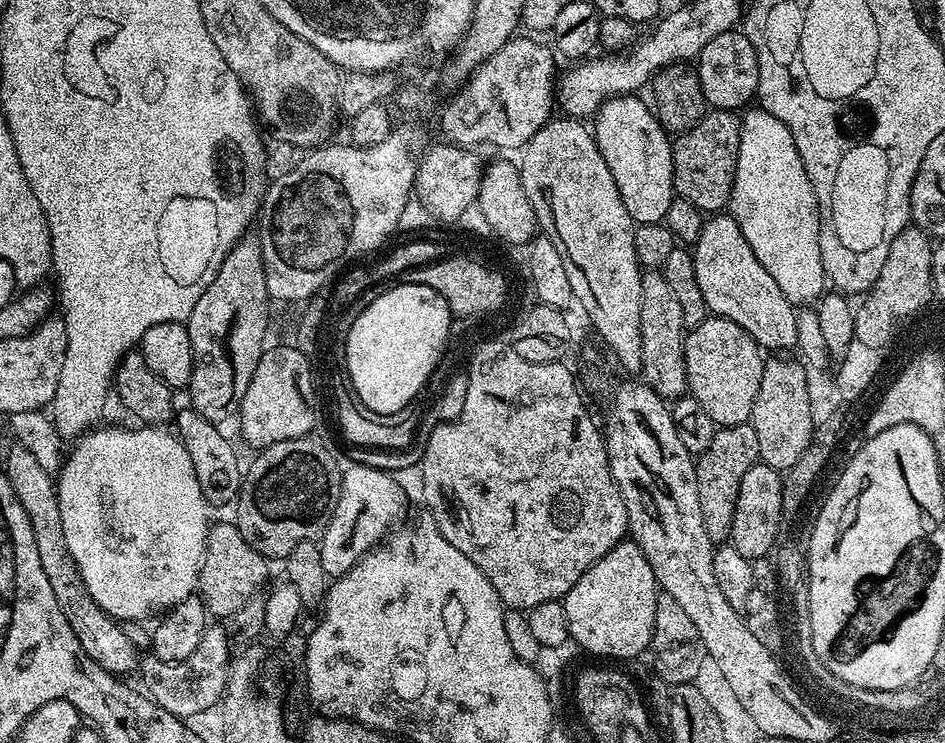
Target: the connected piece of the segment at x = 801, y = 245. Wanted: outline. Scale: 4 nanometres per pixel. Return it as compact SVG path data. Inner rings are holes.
M759 106L749 107L740 121L740 153L730 214L738 222L742 234L746 234L754 258L766 266L770 278L778 282L778 290L786 294L791 304L808 306L825 295L826 277L820 253L820 204L816 201L814 186L810 186L798 146L794 146L794 134L790 134L774 114Z

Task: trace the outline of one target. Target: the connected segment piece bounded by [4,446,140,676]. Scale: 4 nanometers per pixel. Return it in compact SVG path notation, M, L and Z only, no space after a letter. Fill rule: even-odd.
M14 446L14 449L9 452L4 471L12 484L15 496L30 518L42 570L49 579L50 590L53 591L59 609L62 610L66 622L70 625L70 630L78 639L80 648L91 660L98 662L112 675L127 676L126 674L131 671L133 673L139 665L140 654L134 650L133 644L121 629L123 627L97 606L81 580L77 564L66 546L60 504L57 501L52 476L42 469L32 452L21 446Z

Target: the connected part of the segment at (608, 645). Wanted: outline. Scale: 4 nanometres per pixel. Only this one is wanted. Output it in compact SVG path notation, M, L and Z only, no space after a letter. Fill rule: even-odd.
M625 538L608 551L598 562L594 562L574 582L563 598L565 621L568 624L568 635L575 639L588 652L597 652L600 656L636 656L652 643L652 627L654 626L654 606L658 595L658 585L654 578L654 570L650 562L646 562L646 554L630 538Z

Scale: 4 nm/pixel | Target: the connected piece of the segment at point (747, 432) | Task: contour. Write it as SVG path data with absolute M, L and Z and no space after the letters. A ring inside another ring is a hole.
M751 422L729 428L717 427L714 438L710 438L710 446L706 446L706 450L695 457L698 502L702 502L702 526L706 526L706 534L713 545L723 545L731 537L734 526L734 506L738 506L738 486L742 486L742 478L746 470L750 470L750 466L754 466L759 460L758 434Z

